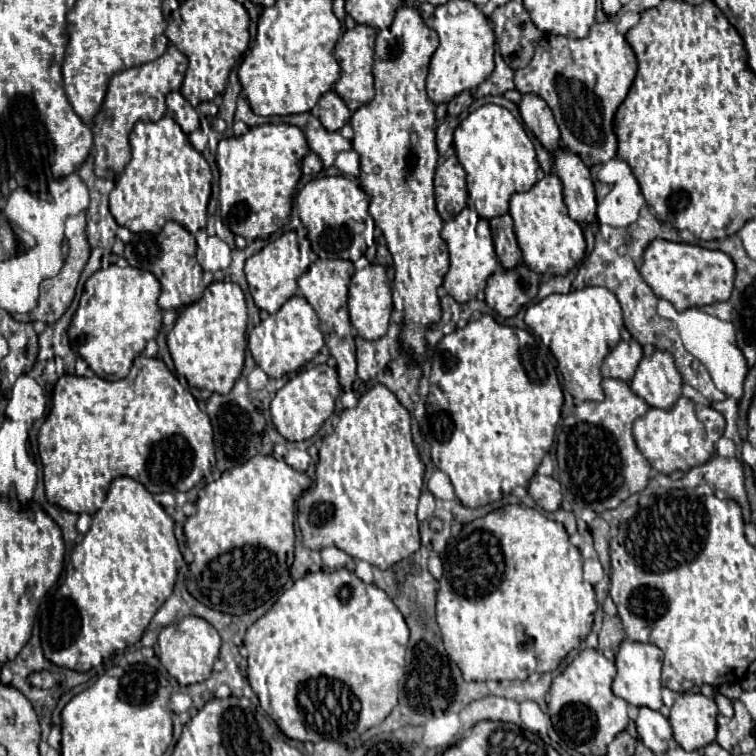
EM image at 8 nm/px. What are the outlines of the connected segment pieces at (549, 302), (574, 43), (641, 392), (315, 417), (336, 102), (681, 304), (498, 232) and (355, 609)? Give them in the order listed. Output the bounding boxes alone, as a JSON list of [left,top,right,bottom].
[[525,287,623,401],[515,21,637,167],[631,351,681,409],[271,365,341,441],[317,91,351,131],[641,239,735,311],[489,215,521,269],[243,569,407,743]]

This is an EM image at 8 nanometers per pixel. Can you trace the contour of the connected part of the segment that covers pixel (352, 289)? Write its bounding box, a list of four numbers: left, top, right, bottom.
[349,263,393,339]

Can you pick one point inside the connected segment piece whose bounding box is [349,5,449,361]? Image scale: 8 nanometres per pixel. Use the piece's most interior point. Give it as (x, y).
(395, 132)

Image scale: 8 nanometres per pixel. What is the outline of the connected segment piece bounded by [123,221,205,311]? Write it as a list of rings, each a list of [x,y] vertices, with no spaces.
[[[167,221],[165,227],[157,235],[151,235],[151,233],[133,235],[131,241],[125,245],[123,257],[127,259],[127,263],[131,267],[151,271],[161,283],[159,307],[177,311],[177,309],[197,301],[197,297],[201,297],[201,293],[205,289],[205,285],[201,281],[203,269],[201,269],[201,265],[197,265],[195,251],[197,251],[195,237],[177,221]]]

